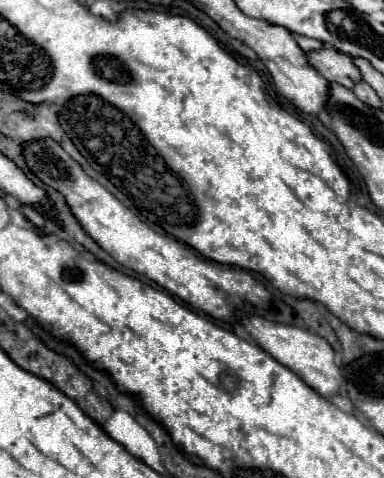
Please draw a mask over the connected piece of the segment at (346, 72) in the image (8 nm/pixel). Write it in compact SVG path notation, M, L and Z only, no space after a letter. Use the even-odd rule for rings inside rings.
M320 48L306 52L308 64L312 64L328 82L338 82L346 88L352 88L360 80L358 68L352 64L352 60L338 52L336 48Z

